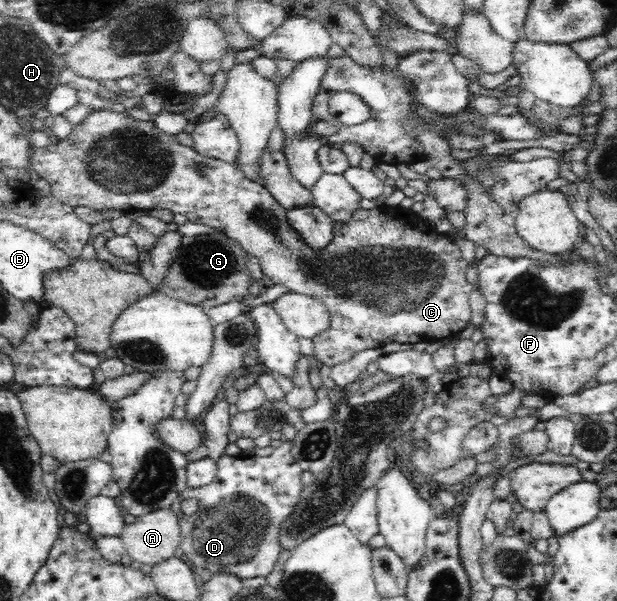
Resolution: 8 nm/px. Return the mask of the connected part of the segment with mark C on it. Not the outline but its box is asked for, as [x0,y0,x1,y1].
[30,108,476,366]

